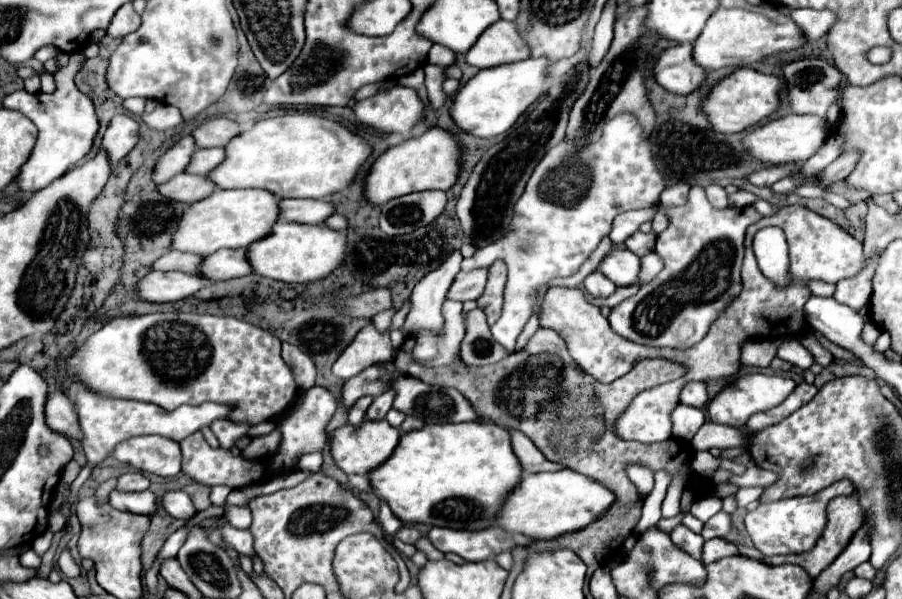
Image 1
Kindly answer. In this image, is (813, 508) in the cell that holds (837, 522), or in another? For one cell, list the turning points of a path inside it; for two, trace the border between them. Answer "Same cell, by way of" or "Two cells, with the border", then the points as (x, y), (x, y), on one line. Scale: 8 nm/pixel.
Two cells, with the border (765, 556), (800, 554), (813, 549), (816, 541), (818, 541), (826, 528), (827, 508), (830, 501), (839, 496), (852, 496), (856, 493)

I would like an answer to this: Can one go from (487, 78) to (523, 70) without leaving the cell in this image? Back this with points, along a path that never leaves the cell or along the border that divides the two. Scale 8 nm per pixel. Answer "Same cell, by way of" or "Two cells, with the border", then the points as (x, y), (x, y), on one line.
Same cell, by way of (505, 81)

